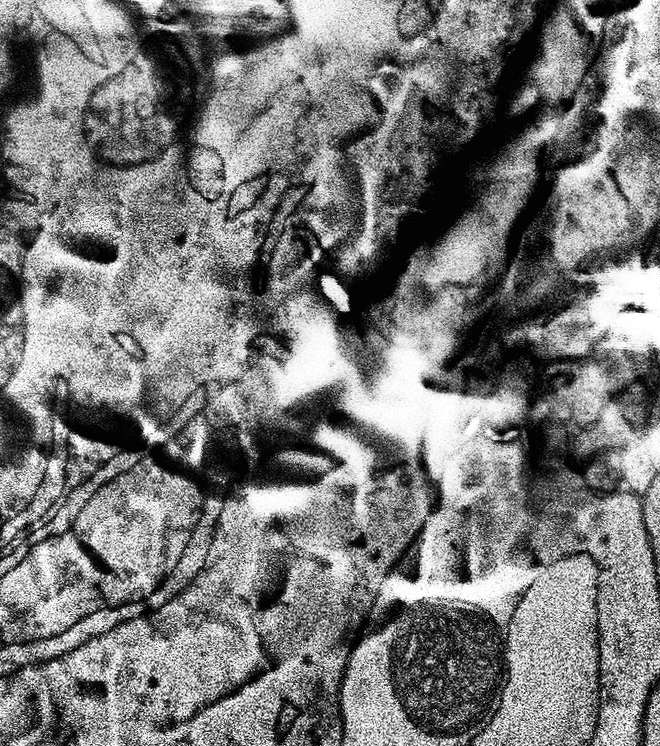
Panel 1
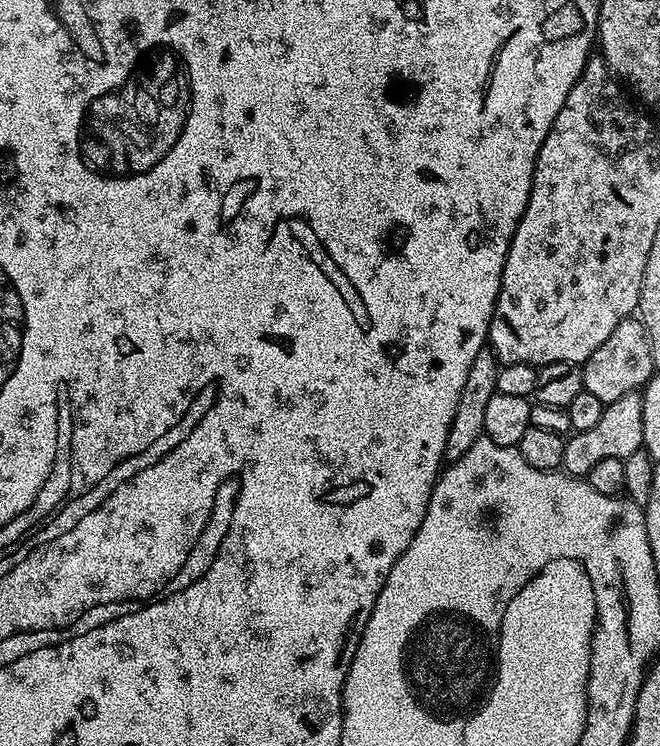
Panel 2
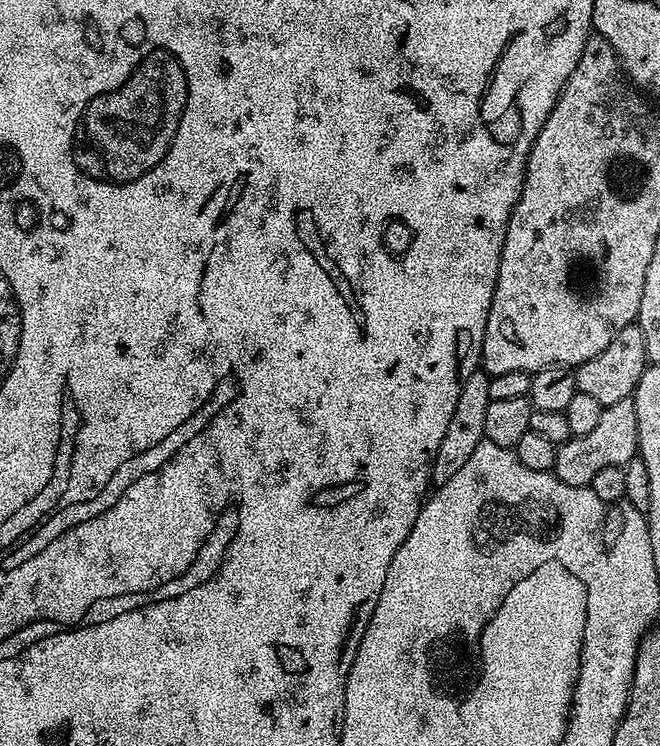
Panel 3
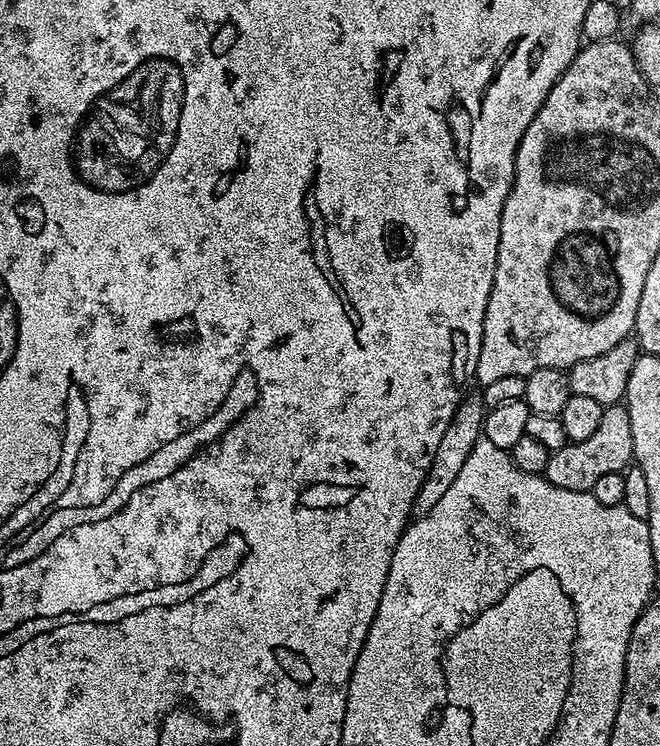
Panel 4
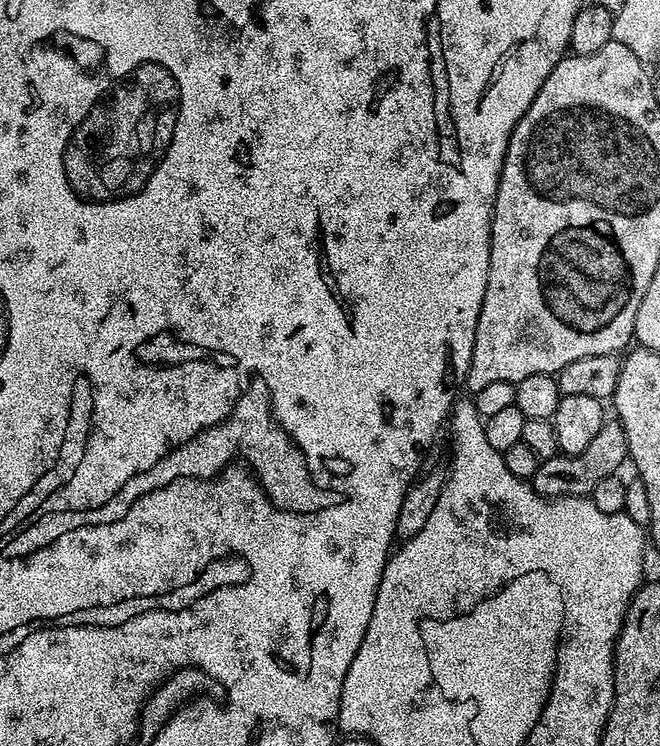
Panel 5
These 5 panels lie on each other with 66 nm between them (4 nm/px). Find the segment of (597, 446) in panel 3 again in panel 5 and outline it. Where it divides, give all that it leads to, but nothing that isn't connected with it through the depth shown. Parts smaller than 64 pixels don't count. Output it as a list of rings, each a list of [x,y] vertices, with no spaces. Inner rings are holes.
[[[612,418],[604,423],[602,430],[590,441],[590,446],[577,456],[558,455],[549,460],[541,460],[538,470],[531,478],[532,489],[540,496],[588,496],[602,482],[602,478],[615,476],[629,459],[628,443],[619,419]]]

